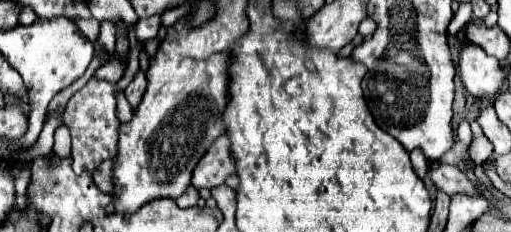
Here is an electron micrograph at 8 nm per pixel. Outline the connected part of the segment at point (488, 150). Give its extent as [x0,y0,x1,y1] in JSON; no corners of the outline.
[469,121,493,166]

